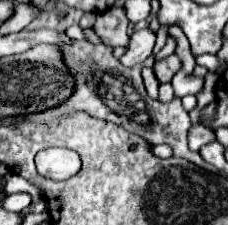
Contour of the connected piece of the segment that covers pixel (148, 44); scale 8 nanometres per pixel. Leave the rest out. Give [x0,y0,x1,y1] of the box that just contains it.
[120,28,156,66]

